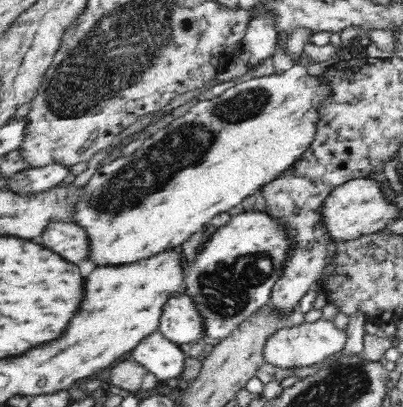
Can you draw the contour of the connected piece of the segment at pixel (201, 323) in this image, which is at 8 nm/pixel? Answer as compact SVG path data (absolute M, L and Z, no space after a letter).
M175 294L164 307L158 331L176 344L197 343L206 336L206 318L191 296Z

